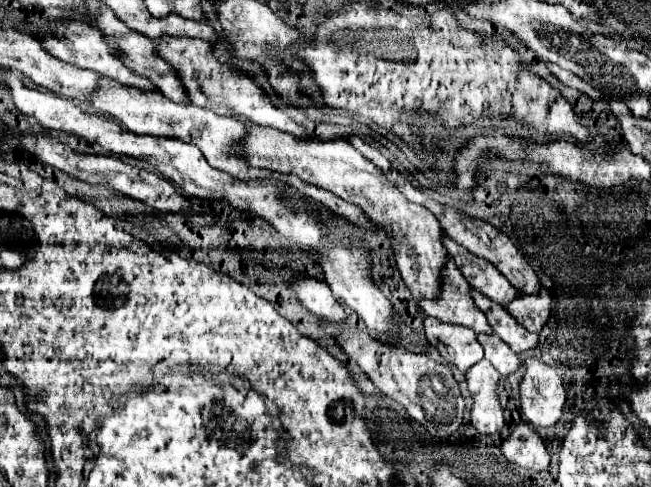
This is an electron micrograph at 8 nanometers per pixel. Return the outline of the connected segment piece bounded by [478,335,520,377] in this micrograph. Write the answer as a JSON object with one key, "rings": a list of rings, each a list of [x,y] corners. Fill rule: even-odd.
{"rings":[[[478,335],[478,343],[484,347],[484,357],[498,369],[500,375],[512,375],[520,367],[518,355],[496,335]]]}

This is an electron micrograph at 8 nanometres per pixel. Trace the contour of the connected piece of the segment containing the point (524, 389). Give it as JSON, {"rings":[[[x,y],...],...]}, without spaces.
{"rings":[[[538,357],[524,361],[524,377],[520,381],[522,411],[532,427],[556,425],[566,401],[566,389],[556,371]]]}

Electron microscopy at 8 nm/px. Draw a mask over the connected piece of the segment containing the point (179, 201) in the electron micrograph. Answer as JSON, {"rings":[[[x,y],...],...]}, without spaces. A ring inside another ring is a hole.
{"rings":[[[22,135],[20,141],[22,141],[18,145],[20,149],[26,149],[26,151],[38,155],[38,159],[42,159],[44,163],[72,175],[78,181],[110,189],[110,191],[120,193],[120,195],[124,195],[128,199],[134,199],[134,201],[142,201],[142,203],[146,203],[148,207],[152,207],[158,213],[182,213],[182,209],[190,209],[188,197],[182,195],[168,179],[164,179],[158,173],[150,173],[150,171],[146,171],[142,167],[136,167],[136,165],[132,165],[132,171],[120,171],[120,169],[128,169],[128,167],[124,167],[124,163],[120,159],[108,157],[110,153],[82,153],[82,151],[76,151],[70,145],[60,143],[56,139],[50,139],[50,137]],[[156,201],[170,201],[170,205],[158,205]]]}

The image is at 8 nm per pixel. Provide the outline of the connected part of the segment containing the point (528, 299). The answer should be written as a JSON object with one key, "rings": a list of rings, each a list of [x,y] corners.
{"rings":[[[542,287],[538,293],[532,293],[532,295],[518,293],[518,297],[514,297],[514,301],[510,301],[510,305],[506,305],[506,309],[528,331],[538,333],[550,317],[550,303],[552,303],[552,295],[546,291],[546,287]]]}

